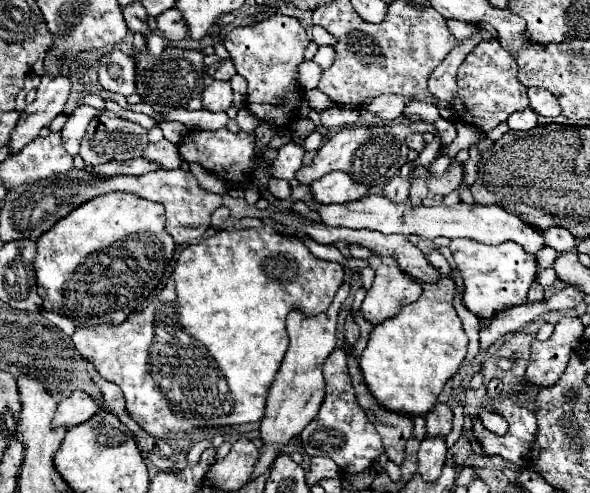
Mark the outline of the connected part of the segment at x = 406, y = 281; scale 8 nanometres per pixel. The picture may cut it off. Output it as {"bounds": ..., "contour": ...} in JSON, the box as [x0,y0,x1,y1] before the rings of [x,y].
{"bounds":[302,238,422,326],"contour":[[[302,238],[302,242],[306,244],[306,248],[308,248],[314,256],[320,256],[320,258],[324,258],[324,260],[340,262],[343,267],[352,270],[362,270],[364,266],[368,265],[376,272],[374,284],[372,284],[372,288],[368,290],[368,294],[366,294],[366,298],[364,298],[364,302],[362,302],[362,308],[360,308],[362,314],[364,314],[364,318],[366,318],[368,322],[372,322],[374,326],[380,324],[380,322],[384,322],[384,320],[388,320],[390,316],[396,316],[396,314],[400,312],[400,308],[404,308],[406,304],[412,304],[412,302],[418,300],[418,296],[422,294],[422,286],[420,286],[414,278],[402,274],[402,272],[398,270],[398,266],[396,266],[396,260],[392,260],[392,258],[380,258],[380,256],[370,256],[370,258],[366,260],[352,257],[347,258],[342,256],[342,252],[340,252],[336,246],[318,244],[318,242],[314,242],[312,238]]]}

